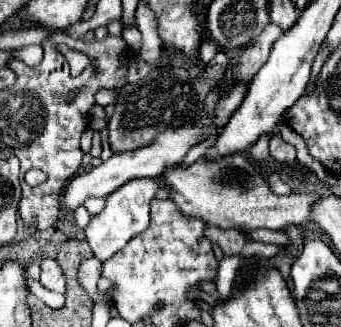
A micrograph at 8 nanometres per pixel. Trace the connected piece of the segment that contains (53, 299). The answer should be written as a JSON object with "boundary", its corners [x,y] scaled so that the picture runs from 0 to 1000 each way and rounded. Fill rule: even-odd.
{"boundary":[[[79,856],[79,875],[85,875],[85,893],[91,893],[91,899],[103,899],[109,911],[147,942],[161,948],[185,942],[185,930],[191,930],[191,899],[161,899],[161,893],[126,881],[109,856]]]}

